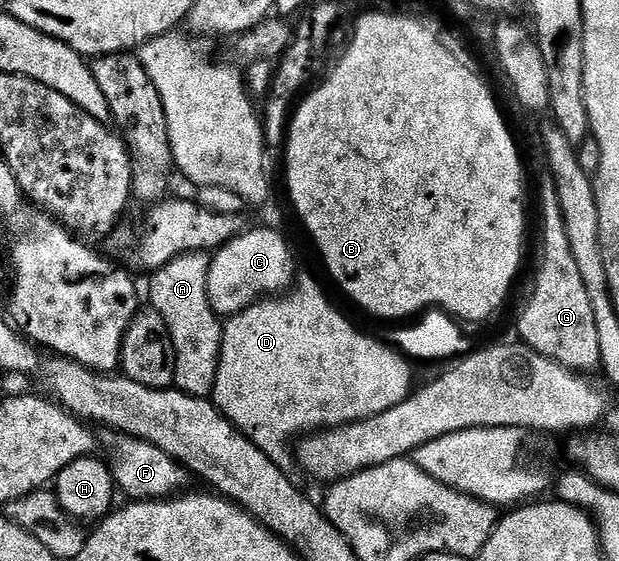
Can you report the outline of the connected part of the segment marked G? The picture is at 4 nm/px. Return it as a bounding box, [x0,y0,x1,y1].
[517,181,601,373]

